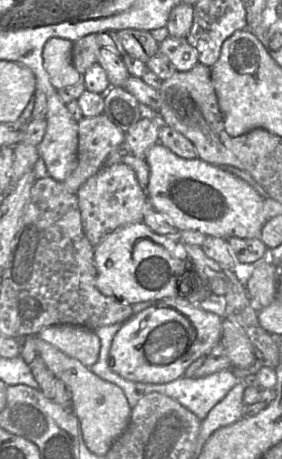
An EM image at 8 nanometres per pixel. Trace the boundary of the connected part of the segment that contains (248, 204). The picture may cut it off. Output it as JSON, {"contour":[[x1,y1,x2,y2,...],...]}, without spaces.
{"contour":[[160,143,153,145,144,157,149,167,149,181,146,194,153,208,168,218,177,231,193,230,207,237,229,239,260,238,266,220,263,197,242,178,206,163,201,159,184,159]]}

